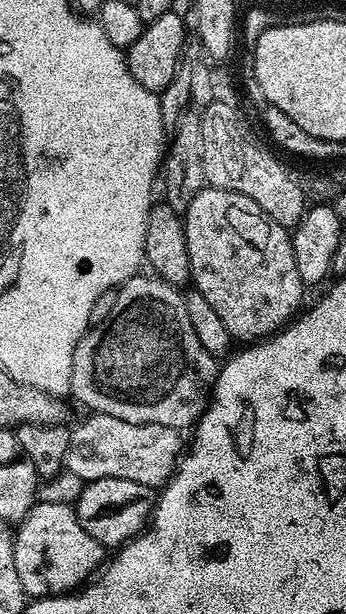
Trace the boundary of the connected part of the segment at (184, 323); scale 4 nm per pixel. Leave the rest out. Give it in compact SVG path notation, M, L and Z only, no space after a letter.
M140 272L128 282L118 287L119 295L109 311L109 316L101 324L91 326L83 339L77 344L73 352L73 368L71 369L71 394L83 406L88 406L88 411L104 414L105 416L117 416L117 420L129 420L129 424L161 424L177 431L182 431L183 426L194 427L198 422L203 410L211 396L211 387L215 384L217 373L217 358L209 353L197 338L197 332L193 330L192 321L189 320L189 313L186 312L184 295L168 282L162 282L160 278L152 276L147 272Z

